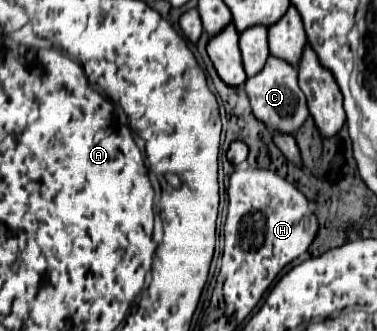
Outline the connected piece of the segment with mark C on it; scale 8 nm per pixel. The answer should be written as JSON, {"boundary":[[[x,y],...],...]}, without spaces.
{"boundary":[[[270,56],[266,66],[262,68],[260,74],[252,76],[246,80],[244,90],[250,98],[250,106],[254,116],[266,124],[266,128],[270,132],[280,130],[282,134],[296,134],[298,128],[306,122],[308,118],[308,106],[306,106],[306,98],[298,86],[298,78],[296,78],[298,70],[294,66],[290,66],[288,62]]]}

